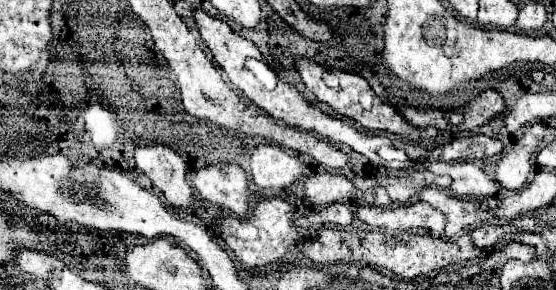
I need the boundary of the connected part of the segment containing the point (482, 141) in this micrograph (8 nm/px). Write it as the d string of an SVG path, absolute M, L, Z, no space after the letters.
M471 133L467 137L453 139L447 145L433 147L429 151L429 155L431 153L435 153L435 155L447 153L447 159L467 159L469 161L469 159L487 159L487 157L493 157L493 155L501 153L501 149L503 149L503 145L497 139Z

